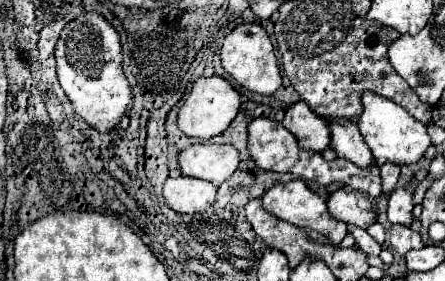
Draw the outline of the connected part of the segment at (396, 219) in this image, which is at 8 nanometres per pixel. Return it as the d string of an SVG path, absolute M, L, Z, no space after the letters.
M419 169L415 173L415 179L413 183L405 185L405 187L399 187L391 193L391 199L389 199L389 209L387 209L387 215L389 215L389 221L393 225L403 225L403 227L411 227L413 223L413 191L415 187L427 177L428 169Z

